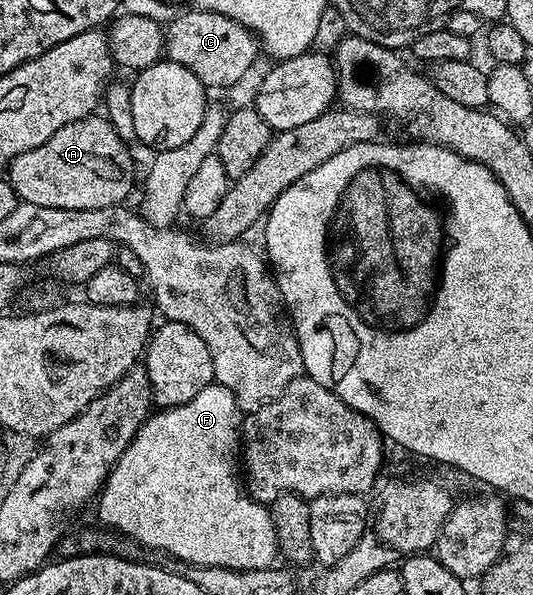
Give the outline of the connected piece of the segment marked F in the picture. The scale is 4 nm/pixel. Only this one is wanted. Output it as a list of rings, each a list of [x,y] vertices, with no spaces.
[[[208,384],[191,402],[154,411],[142,424],[96,497],[100,523],[106,529],[129,537],[142,549],[166,552],[182,560],[185,566],[221,566],[240,572],[274,567],[276,560],[273,559],[279,556],[277,528],[271,522],[268,507],[253,499],[243,483],[239,471],[242,452],[243,413],[235,402],[235,394],[222,384]]]

